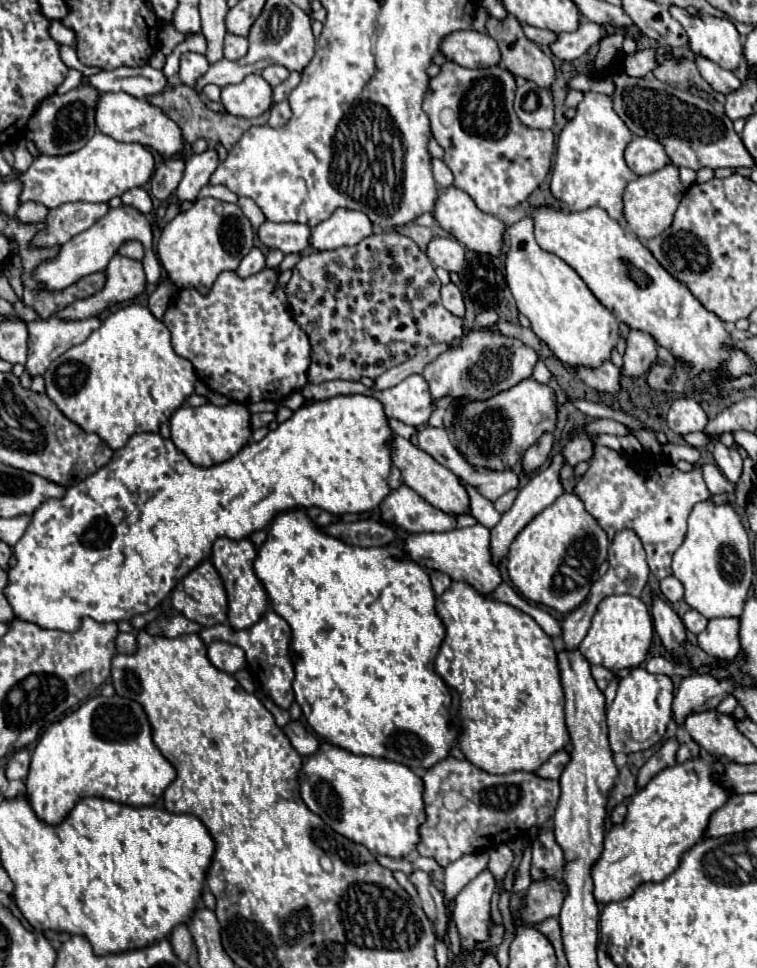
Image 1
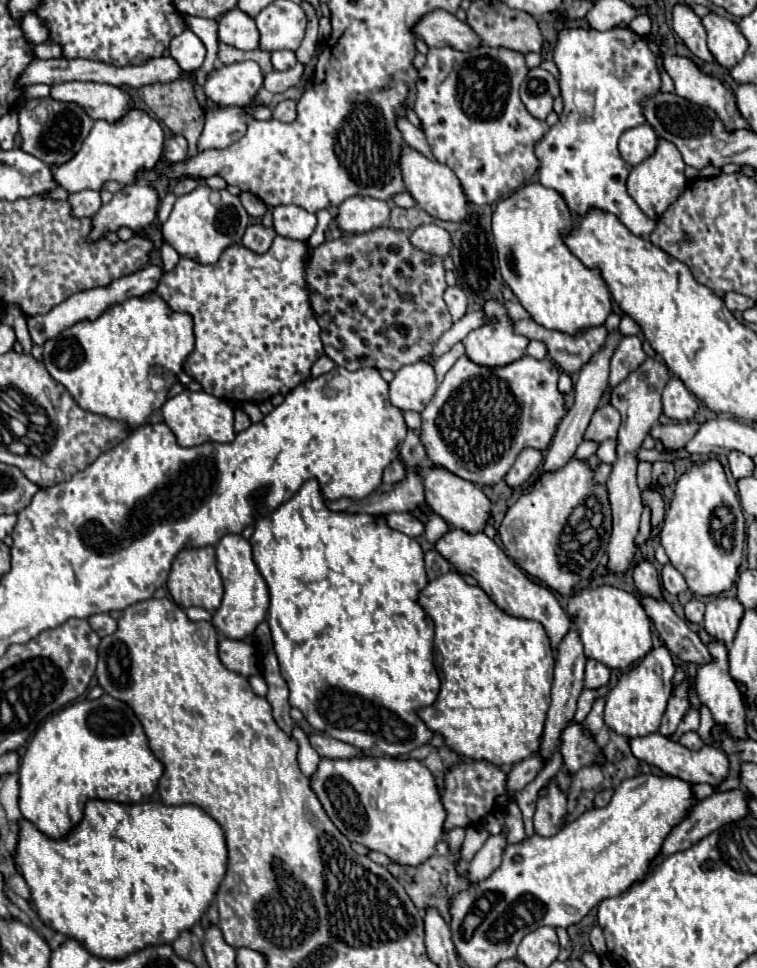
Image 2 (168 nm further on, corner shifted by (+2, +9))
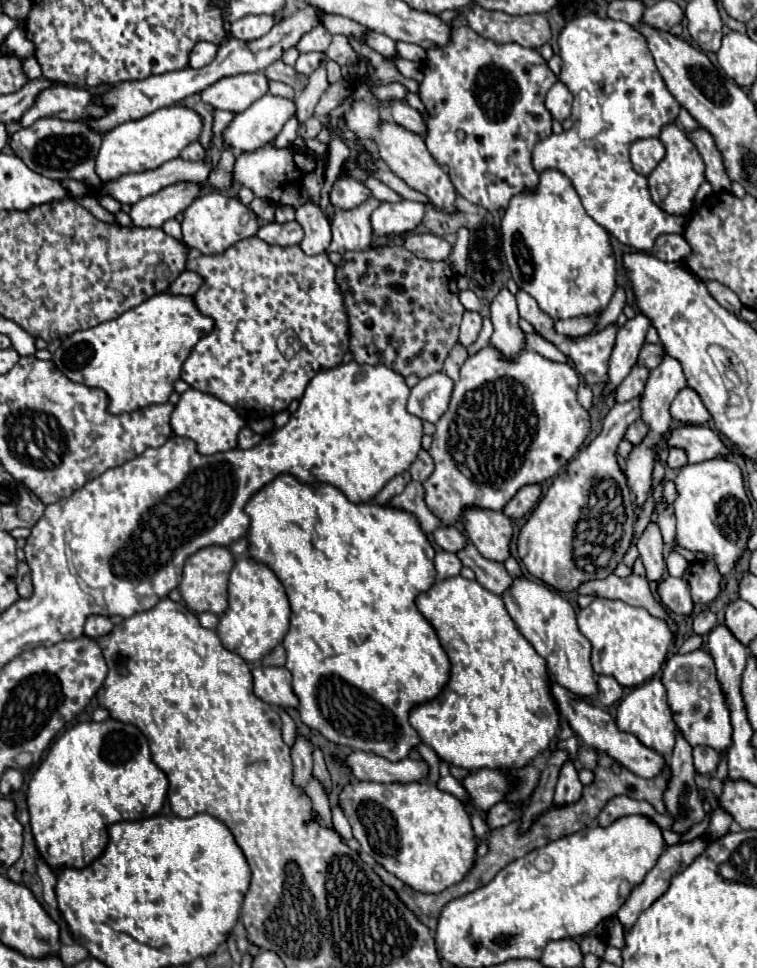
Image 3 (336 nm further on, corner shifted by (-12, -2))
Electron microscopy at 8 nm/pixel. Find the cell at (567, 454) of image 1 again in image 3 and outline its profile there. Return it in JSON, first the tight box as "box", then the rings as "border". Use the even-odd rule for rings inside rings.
{"box":[624,420,648,444],"border":[[[636,420],[636,422],[632,422],[632,424],[628,426],[628,430],[624,432],[624,440],[628,440],[630,444],[638,444],[638,442],[646,436],[646,432],[648,432],[646,424],[644,424],[642,420]]]}

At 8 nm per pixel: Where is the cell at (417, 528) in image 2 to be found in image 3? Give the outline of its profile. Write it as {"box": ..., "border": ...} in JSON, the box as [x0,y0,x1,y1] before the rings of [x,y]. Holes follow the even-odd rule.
{"box":[432,526,466,552],"border":[[[444,526],[444,528],[436,528],[432,532],[434,542],[446,550],[446,552],[458,552],[460,548],[464,548],[466,544],[466,536],[456,528],[456,526]]]}

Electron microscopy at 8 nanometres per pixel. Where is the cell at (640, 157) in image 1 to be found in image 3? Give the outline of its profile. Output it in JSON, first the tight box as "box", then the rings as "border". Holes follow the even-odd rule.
{"box":[630,138,666,176],"border":[[[644,138],[644,140],[636,140],[630,148],[630,158],[632,158],[632,166],[636,172],[640,172],[642,176],[648,176],[658,162],[666,156],[666,148],[660,142],[660,138]]]}

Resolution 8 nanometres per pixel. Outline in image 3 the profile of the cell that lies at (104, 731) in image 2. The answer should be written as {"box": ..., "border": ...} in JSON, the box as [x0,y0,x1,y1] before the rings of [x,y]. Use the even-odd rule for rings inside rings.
{"box":[28,718,168,870],"border":[[[116,718],[104,722],[80,722],[56,738],[28,784],[28,810],[36,848],[52,870],[60,866],[84,868],[104,852],[110,824],[158,814],[166,800],[166,792],[168,778],[154,764],[148,738],[134,724]]]}

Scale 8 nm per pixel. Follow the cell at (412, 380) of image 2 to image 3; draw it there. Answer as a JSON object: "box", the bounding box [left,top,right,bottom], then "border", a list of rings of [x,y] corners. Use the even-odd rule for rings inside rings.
{"box":[408,372,452,422],"border":[[[436,372],[428,378],[422,378],[410,392],[408,398],[408,412],[418,416],[420,420],[436,422],[448,408],[452,392],[452,380]]]}

